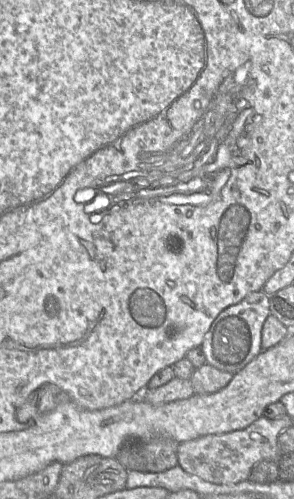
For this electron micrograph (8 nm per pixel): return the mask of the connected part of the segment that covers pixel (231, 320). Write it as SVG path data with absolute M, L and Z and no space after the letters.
M262 290L246 295L237 304L223 310L206 332L201 348L206 363L231 373L237 373L258 356L262 349L262 328L270 315L269 296Z

